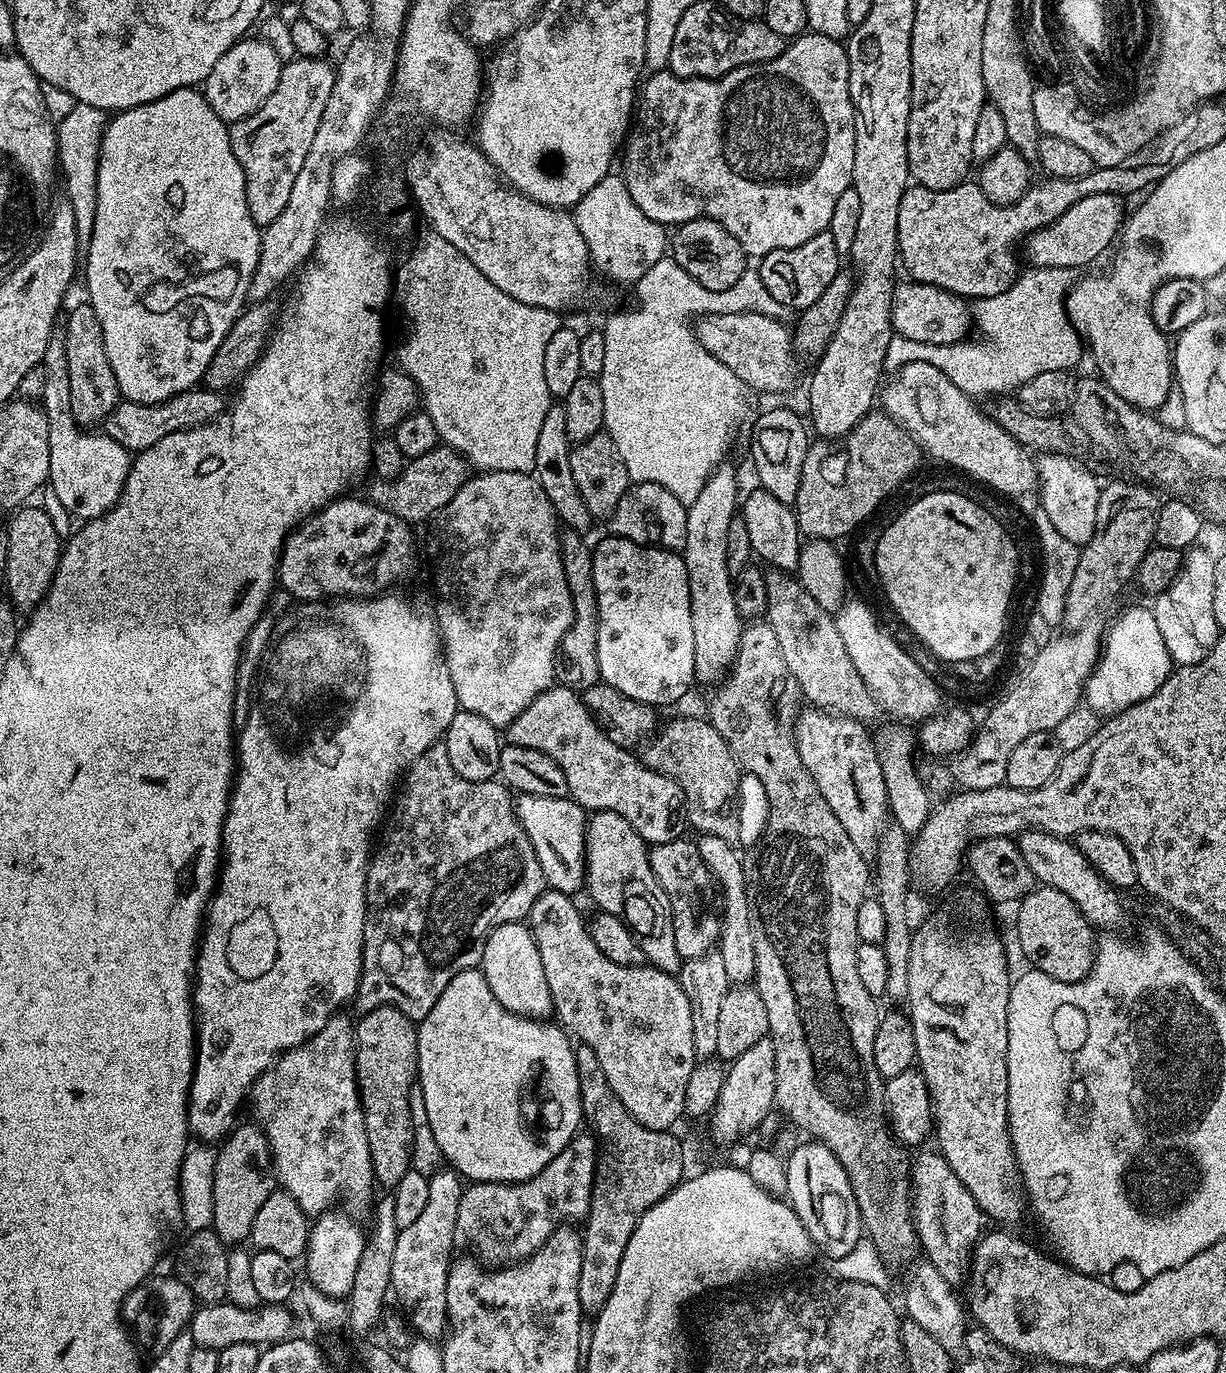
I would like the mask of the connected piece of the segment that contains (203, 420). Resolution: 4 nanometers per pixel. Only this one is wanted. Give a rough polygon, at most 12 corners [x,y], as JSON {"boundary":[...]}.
{"boundary":[[197,386],[160,404],[121,399],[102,431],[129,454],[226,411]]}

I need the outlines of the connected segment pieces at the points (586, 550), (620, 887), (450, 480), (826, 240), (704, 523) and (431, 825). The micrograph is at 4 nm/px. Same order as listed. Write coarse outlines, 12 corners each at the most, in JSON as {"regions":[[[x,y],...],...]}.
{"regions":[[[560,538],[574,618],[560,643],[556,684],[581,694],[601,683],[592,548]],[[592,812],[586,892],[679,973],[666,890],[622,814]],[[438,446],[399,476],[373,479],[371,503],[431,521],[470,468]],[[829,232],[759,257],[781,309],[803,310],[842,271]],[[721,463],[687,505],[696,680],[731,669],[742,631],[726,530],[736,472]],[[442,742],[364,892],[357,1013],[419,1022],[546,890],[508,785]]]}

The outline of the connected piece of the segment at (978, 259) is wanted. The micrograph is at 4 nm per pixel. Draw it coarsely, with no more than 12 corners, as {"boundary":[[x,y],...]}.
{"boundary":[[1169,165],[910,186],[896,247],[913,281],[973,301],[1016,280],[1016,243],[1090,194],[1144,194]]}

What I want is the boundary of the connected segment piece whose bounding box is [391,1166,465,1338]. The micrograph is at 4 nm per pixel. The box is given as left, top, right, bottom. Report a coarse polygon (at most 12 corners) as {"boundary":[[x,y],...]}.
{"boundary":[[444,1166],[399,1229],[391,1291],[411,1327],[440,1338],[465,1185]]}

